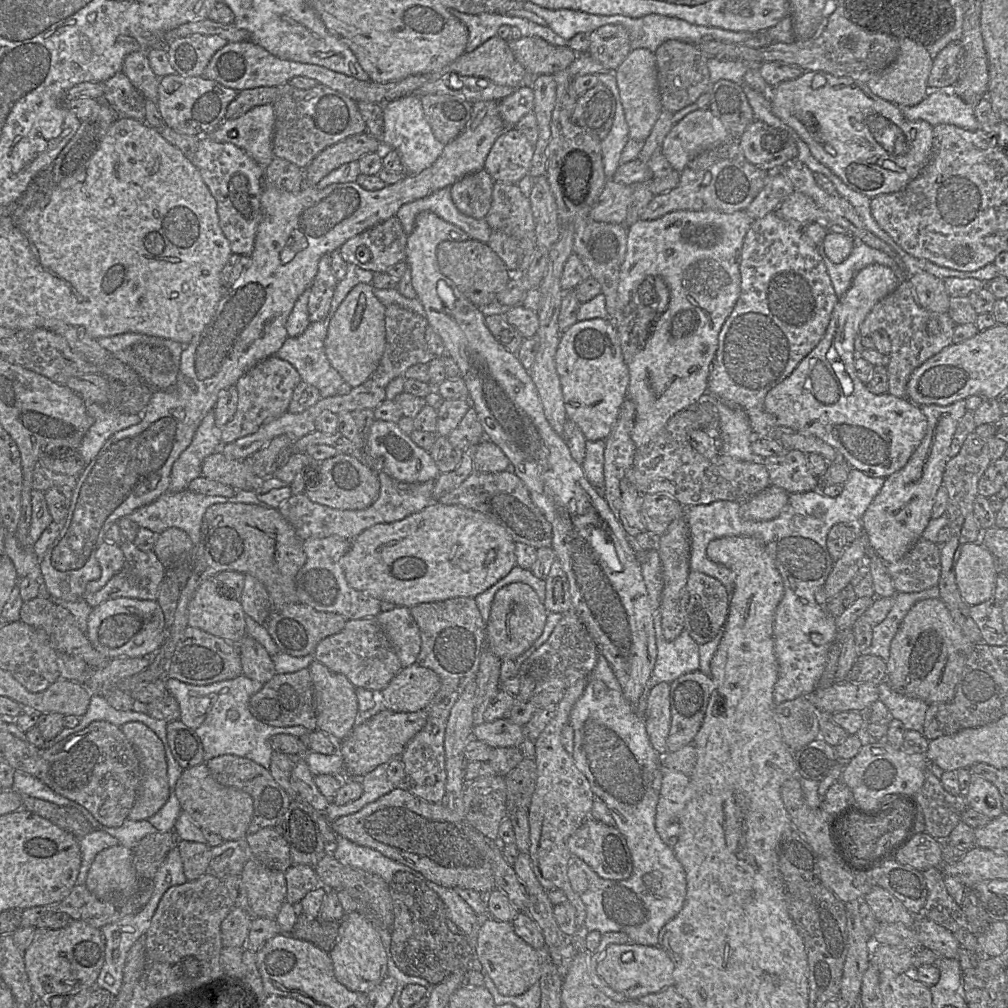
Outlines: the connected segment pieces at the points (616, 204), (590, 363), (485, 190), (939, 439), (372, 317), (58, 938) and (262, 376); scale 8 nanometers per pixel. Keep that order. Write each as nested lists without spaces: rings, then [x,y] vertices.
[[[607,180],[590,217],[597,222],[624,224],[632,201],[632,186]]]
[[[593,318],[583,321],[577,321],[575,324],[567,328],[564,332],[562,332],[560,336],[559,345],[555,355],[555,366],[560,378],[567,419],[572,420],[579,426],[587,440],[606,440],[617,421],[621,405],[627,398],[627,390],[629,384],[629,369],[624,362],[620,341],[614,324],[608,319]]]
[[[485,169],[469,174],[451,186],[452,200],[461,213],[483,219],[491,207],[494,183]]]
[[[964,400],[948,406],[935,404],[920,406],[927,418],[926,435],[916,448],[907,464],[890,475],[868,506],[861,519],[869,545],[886,563],[902,558],[922,537],[931,519],[935,496],[942,485],[942,476],[949,461],[949,451],[958,424],[966,413]]]
[[[359,283],[345,297],[330,321],[324,349],[331,366],[355,388],[377,369],[386,344],[386,307],[373,293],[372,284]]]
[[[70,920],[67,926],[60,929],[36,928],[30,945],[23,951],[25,970],[34,999],[74,995],[83,989],[94,987],[105,961],[105,946],[101,930],[83,921]]]
[[[275,355],[247,371],[236,383],[238,406],[233,418],[222,429],[222,445],[253,434],[265,423],[288,412],[294,390],[301,381],[295,367]]]

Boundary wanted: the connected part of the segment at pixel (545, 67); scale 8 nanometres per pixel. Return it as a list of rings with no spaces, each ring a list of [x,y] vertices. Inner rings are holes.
[[[539,37],[509,40],[509,47],[516,60],[533,78],[568,69],[578,55],[568,46],[554,46]]]

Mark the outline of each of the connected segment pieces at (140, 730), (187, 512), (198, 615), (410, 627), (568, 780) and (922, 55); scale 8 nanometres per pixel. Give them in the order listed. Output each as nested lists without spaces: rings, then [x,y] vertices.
[[[130,721],[123,724],[120,729],[134,746],[140,765],[137,797],[128,818],[133,821],[147,820],[164,806],[170,795],[165,750],[155,732],[141,722]]]
[[[189,490],[181,492],[167,491],[152,503],[134,510],[126,517],[137,523],[140,527],[147,528],[156,534],[160,534],[171,527],[179,528],[189,535],[196,547],[200,541],[202,520],[206,510],[214,504],[226,502],[267,506],[259,500],[258,493],[254,490],[237,490],[233,497],[206,496]]]
[[[214,578],[204,581],[198,587],[188,606],[188,626],[199,628],[236,645],[247,635],[245,616],[239,599],[225,598],[217,592]]]
[[[395,607],[390,611],[381,611],[376,619],[402,668],[416,663],[421,649],[421,635],[410,609]]]
[[[583,677],[568,687],[561,701],[557,704],[556,712],[548,725],[535,740],[535,758],[537,779],[528,809],[529,824],[529,857],[532,869],[546,892],[560,889],[567,901],[575,908],[575,921],[578,930],[583,929],[586,909],[569,882],[567,876],[571,852],[568,849],[569,837],[590,816],[594,794],[588,779],[577,769],[572,756],[567,753],[561,743],[561,731],[569,722],[572,707],[583,694],[587,678]]]
[[[908,38],[899,39],[896,59],[888,67],[871,77],[867,82],[869,89],[878,97],[896,105],[914,106],[928,94],[928,77],[933,59],[925,46]]]

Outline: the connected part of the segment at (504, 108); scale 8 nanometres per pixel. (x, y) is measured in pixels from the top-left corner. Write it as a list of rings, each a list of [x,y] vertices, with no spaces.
[[[530,84],[515,88],[508,97],[498,102],[499,114],[507,128],[515,127],[518,121],[533,112],[534,91]]]

